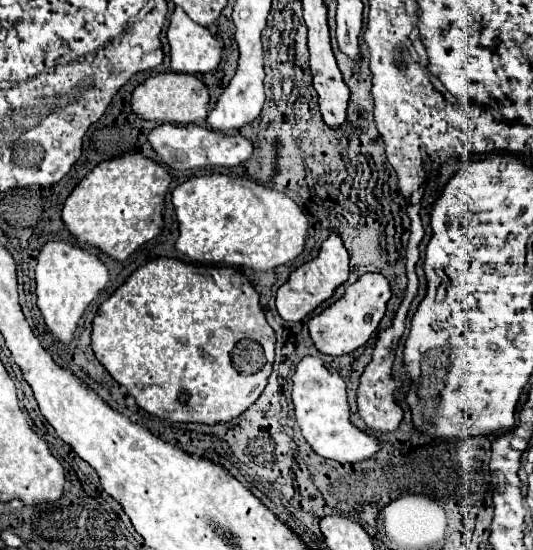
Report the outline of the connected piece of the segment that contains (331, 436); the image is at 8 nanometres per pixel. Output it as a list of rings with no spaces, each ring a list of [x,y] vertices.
[[[305,356],[299,360],[293,374],[291,398],[293,398],[295,418],[301,428],[301,434],[319,456],[337,462],[361,462],[371,458],[379,450],[379,442],[373,436],[357,430],[349,422],[345,382],[335,370],[333,372],[327,370],[321,358]]]

